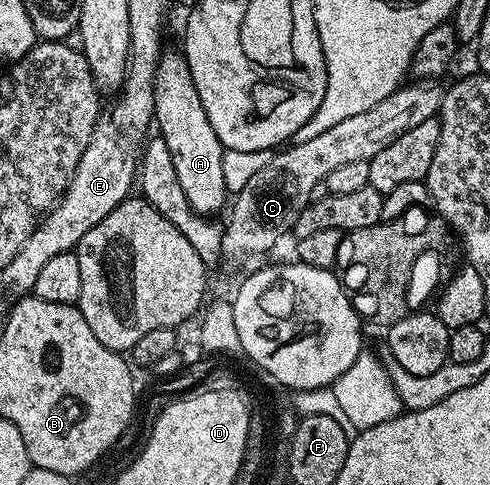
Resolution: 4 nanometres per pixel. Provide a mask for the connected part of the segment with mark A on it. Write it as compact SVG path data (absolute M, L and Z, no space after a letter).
M162 50L161 60L155 69L155 105L153 117L159 137L171 149L171 161L175 161L175 177L179 177L179 185L183 189L183 197L195 209L197 215L216 216L216 211L227 203L227 192L223 185L223 153L219 137L215 137L215 129L211 129L211 121L207 121L207 109L203 109L203 101L199 101L199 89L195 89L195 77L191 77L191 69L187 65L184 54L180 50Z

